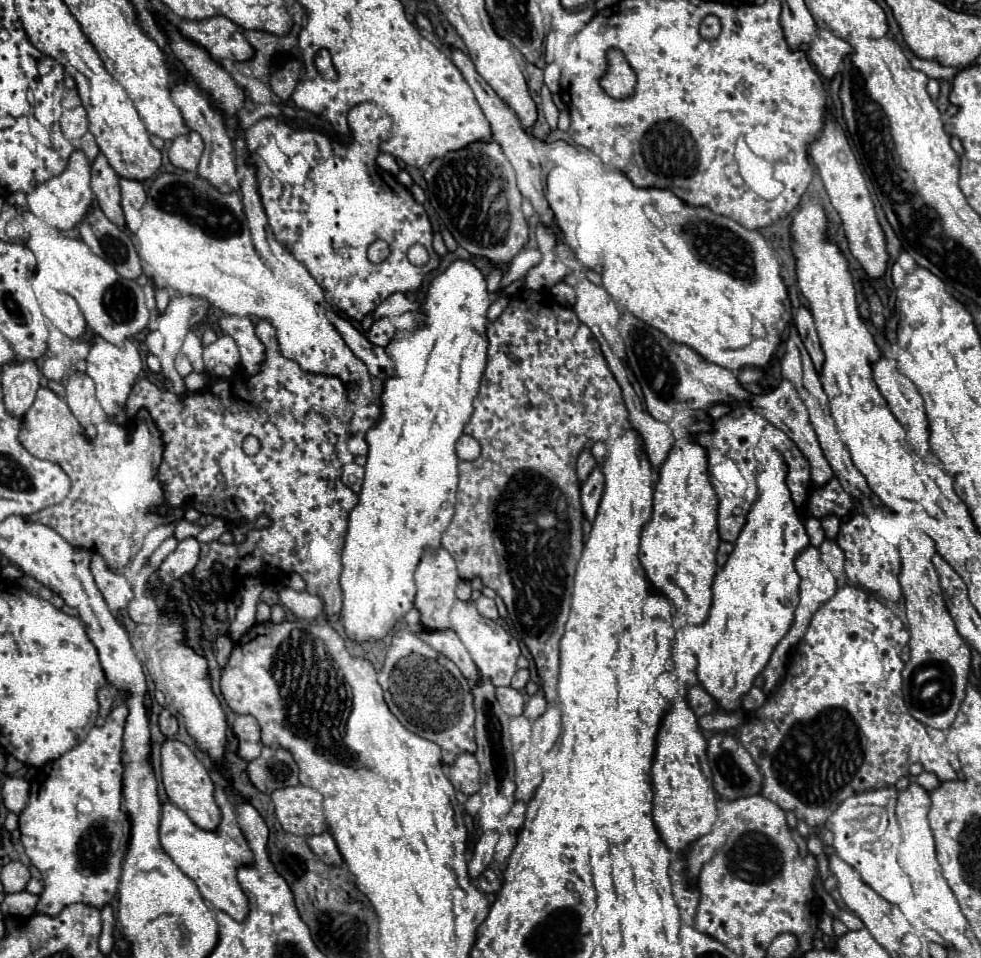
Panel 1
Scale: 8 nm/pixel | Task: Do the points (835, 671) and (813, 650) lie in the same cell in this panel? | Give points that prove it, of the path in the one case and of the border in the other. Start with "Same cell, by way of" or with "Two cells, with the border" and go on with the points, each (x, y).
Same cell, by way of (836, 662), (829, 655)

